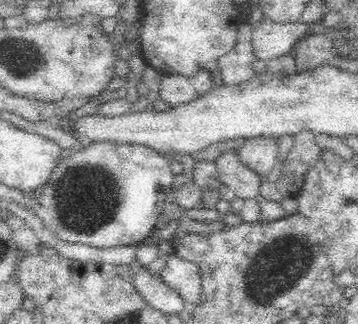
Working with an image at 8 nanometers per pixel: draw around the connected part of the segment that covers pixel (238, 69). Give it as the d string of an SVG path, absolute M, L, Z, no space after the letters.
M240 23L235 45L218 59L215 73L224 85L242 84L255 73L252 65L252 27L250 23Z

